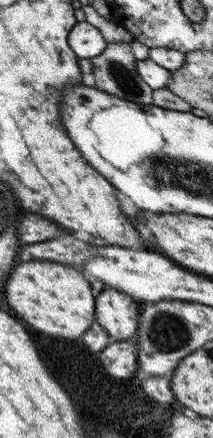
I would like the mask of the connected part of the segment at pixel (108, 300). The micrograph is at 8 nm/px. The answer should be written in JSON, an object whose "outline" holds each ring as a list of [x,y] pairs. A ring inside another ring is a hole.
{"outline":[[[103,289],[94,299],[95,321],[113,341],[134,340],[140,303],[116,289]]]}

